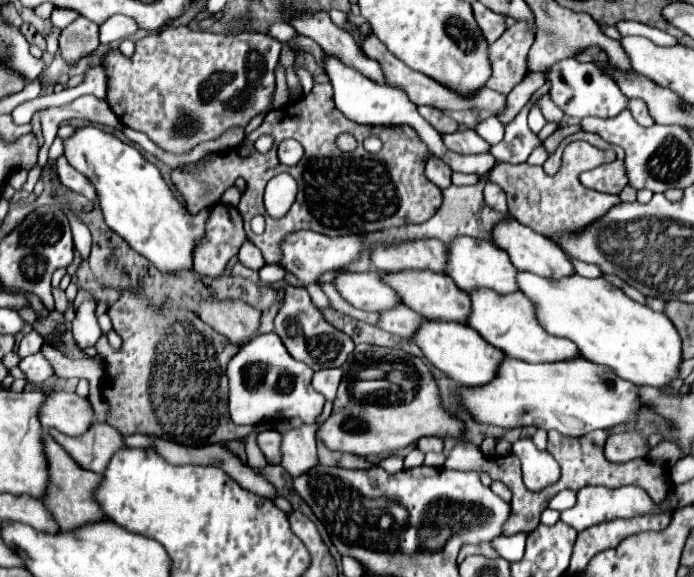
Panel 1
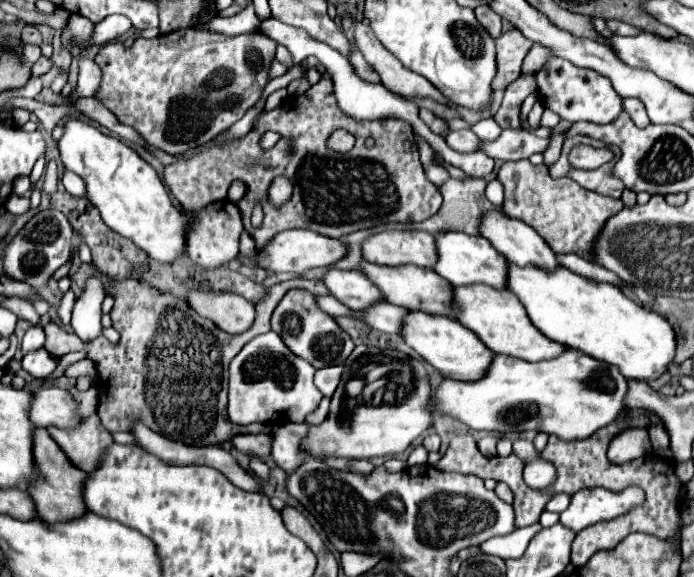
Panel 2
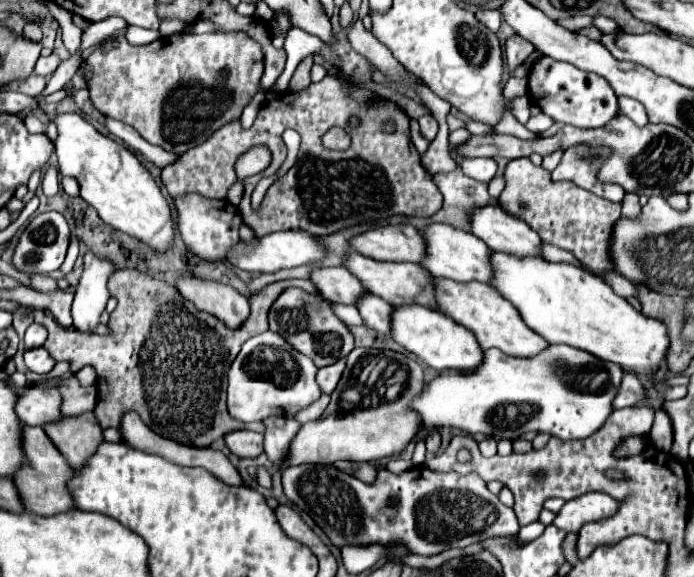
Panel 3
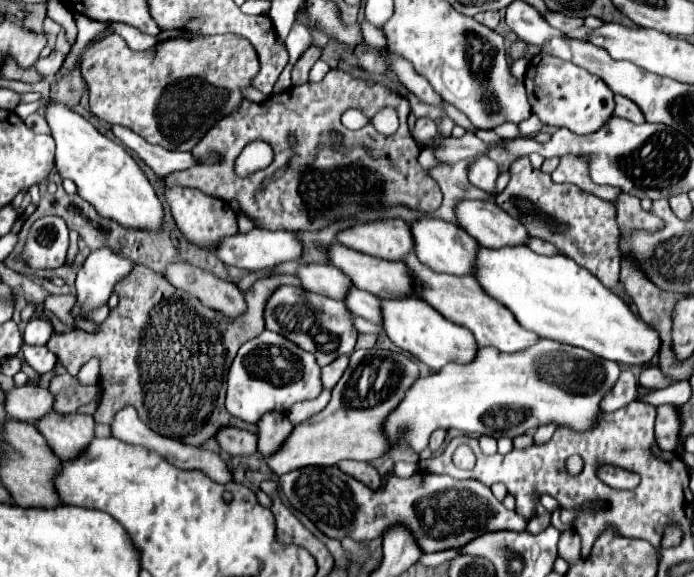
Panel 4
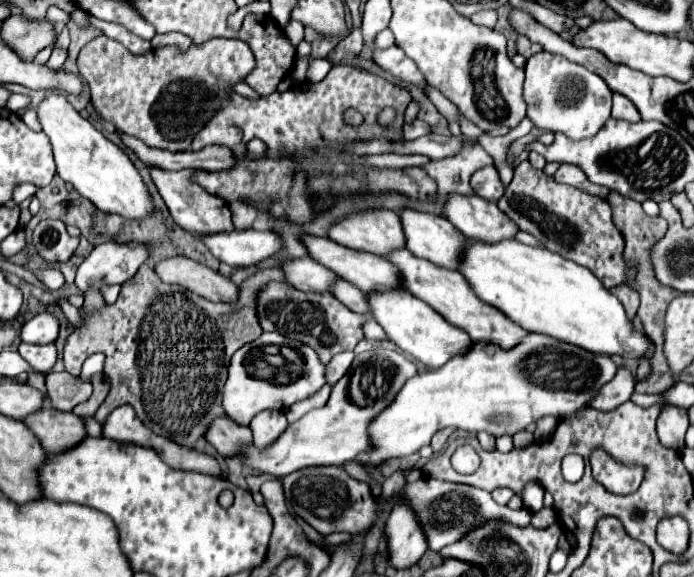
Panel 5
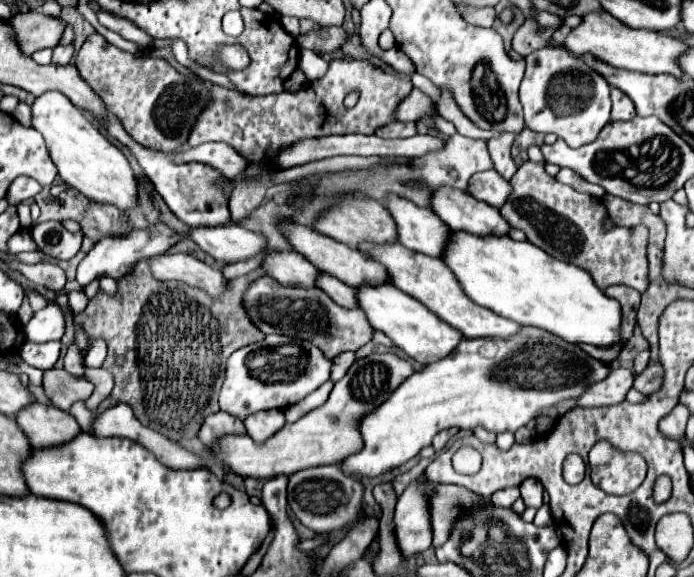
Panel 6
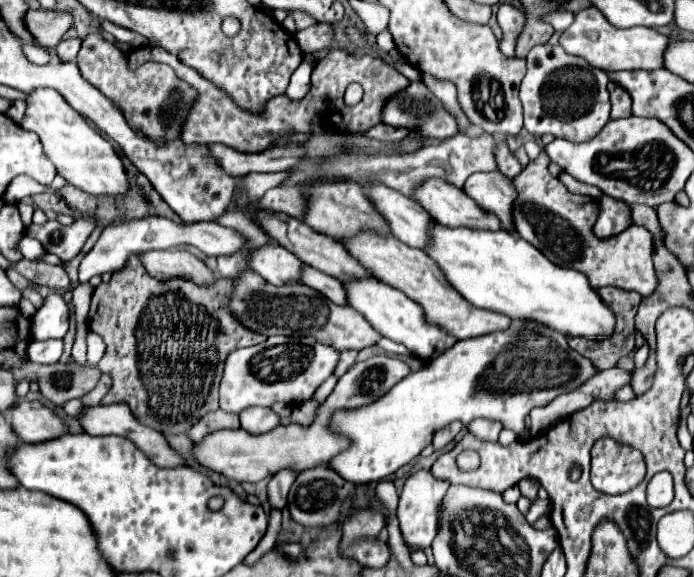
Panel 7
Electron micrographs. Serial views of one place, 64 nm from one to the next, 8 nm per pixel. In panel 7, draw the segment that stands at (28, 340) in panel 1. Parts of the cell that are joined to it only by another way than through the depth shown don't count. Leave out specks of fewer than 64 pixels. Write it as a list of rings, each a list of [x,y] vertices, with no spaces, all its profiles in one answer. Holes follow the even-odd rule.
[[[48,294],[42,308],[32,318],[32,338],[48,340],[48,338],[64,338],[68,332],[70,308],[64,302],[62,294]]]

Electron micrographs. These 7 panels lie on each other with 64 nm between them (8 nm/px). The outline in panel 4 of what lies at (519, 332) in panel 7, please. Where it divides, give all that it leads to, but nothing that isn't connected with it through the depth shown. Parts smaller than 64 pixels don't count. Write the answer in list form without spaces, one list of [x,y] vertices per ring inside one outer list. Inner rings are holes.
[[[540,338],[534,346],[520,352],[500,352],[492,346],[478,348],[476,356],[468,364],[446,364],[440,372],[434,372],[426,378],[418,378],[404,394],[402,402],[386,416],[384,432],[392,448],[408,446],[414,452],[420,452],[428,446],[430,434],[438,428],[456,428],[468,434],[486,434],[486,436],[508,436],[514,438],[518,434],[528,432],[530,428],[538,428],[548,422],[556,422],[558,426],[568,426],[572,430],[590,430],[596,424],[596,416],[600,414],[602,396],[614,386],[620,376],[620,366],[610,360],[602,360],[592,356],[576,346],[558,344],[554,340]]]

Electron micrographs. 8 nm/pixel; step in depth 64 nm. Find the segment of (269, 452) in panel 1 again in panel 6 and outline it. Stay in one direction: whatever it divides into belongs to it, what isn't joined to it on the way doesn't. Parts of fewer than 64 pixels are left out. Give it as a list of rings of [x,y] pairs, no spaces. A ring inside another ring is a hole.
[[[216,412],[212,416],[208,416],[204,420],[204,424],[200,426],[198,430],[198,438],[204,442],[204,444],[210,444],[214,442],[216,438],[220,436],[226,436],[226,434],[240,434],[244,432],[244,424],[242,420],[226,414],[226,412]]]

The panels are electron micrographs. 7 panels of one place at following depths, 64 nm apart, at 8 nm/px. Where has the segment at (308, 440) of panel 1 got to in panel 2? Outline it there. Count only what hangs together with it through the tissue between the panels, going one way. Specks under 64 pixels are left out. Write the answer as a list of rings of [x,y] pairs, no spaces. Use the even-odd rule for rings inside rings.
[[[278,424],[272,428],[272,450],[270,456],[284,472],[294,472],[306,458],[300,456],[300,436],[308,432],[308,424]]]

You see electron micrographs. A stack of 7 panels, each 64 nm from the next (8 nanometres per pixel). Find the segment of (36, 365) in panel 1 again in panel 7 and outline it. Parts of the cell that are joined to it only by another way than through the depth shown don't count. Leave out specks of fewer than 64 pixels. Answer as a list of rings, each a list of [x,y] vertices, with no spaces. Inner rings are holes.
[[[34,340],[28,346],[28,358],[32,362],[40,362],[40,364],[54,364],[60,360],[64,350],[64,342],[62,340]]]

